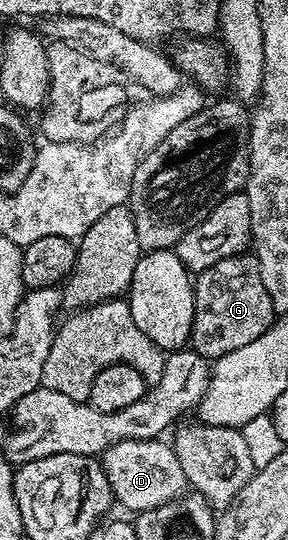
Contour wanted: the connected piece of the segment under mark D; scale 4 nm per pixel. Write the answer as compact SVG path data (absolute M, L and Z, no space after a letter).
M162 438L117 441L117 445L108 447L101 456L114 502L130 513L160 507L188 490L189 484L181 469L181 461L177 461L174 446L163 442Z

